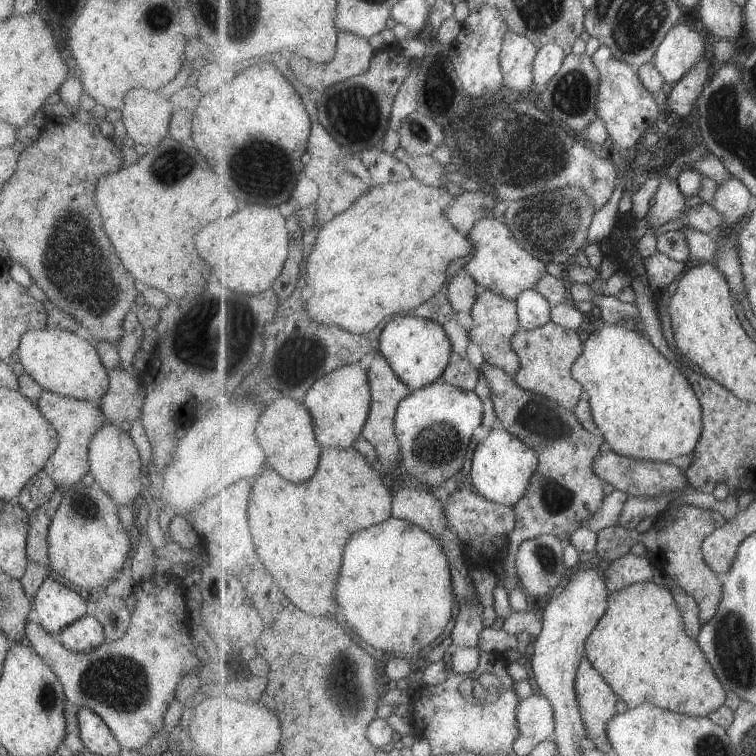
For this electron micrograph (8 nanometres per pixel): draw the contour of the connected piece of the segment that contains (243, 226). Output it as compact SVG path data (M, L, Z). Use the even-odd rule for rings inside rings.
M247 204L229 220L215 220L199 230L195 234L195 248L210 266L215 287L258 295L273 286L276 278L283 272L290 253L291 236L285 228L285 222L287 218L279 212L279 208ZM217 272L227 272L229 282L221 282L221 276L217 276Z

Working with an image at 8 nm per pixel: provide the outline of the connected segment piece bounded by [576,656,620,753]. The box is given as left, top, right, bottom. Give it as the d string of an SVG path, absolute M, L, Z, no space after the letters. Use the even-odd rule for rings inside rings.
M586 656L577 673L576 691L580 711L588 728L589 744L609 753L608 722L618 714L618 692Z

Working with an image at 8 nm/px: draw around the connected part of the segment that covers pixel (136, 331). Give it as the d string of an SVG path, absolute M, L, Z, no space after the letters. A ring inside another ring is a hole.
M129 311L127 315L125 315L125 318L123 319L123 324L122 324L122 333L121 333L121 338L116 342L115 348L117 351L117 354L119 355L119 360L121 364L121 368L124 371L127 371L133 376L137 377L138 375L135 375L132 372L132 362L133 362L133 355L135 352L137 352L140 349L140 344L141 344L141 339L143 338L143 327L141 326L141 323L137 320L136 314L133 311Z

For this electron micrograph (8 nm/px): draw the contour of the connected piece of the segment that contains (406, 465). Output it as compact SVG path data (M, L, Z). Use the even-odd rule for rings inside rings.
M443 380L414 390L401 401L396 412L396 433L405 477L433 492L451 477L459 476L469 454L471 438L482 426L484 414L484 402L475 391L466 391Z

